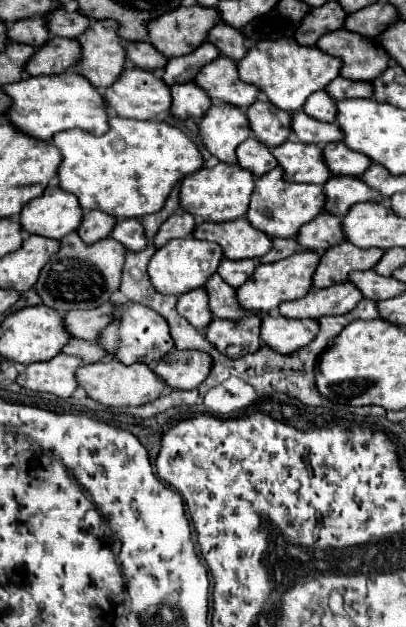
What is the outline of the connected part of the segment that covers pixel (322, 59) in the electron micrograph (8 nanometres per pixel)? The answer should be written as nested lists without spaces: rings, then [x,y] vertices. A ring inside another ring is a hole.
[[[278,39],[278,41],[260,41],[252,47],[244,59],[238,61],[240,79],[252,85],[258,85],[266,97],[284,111],[298,111],[306,103],[308,95],[314,91],[326,89],[326,85],[340,75],[342,59],[324,53],[316,47],[298,45],[294,39]]]

